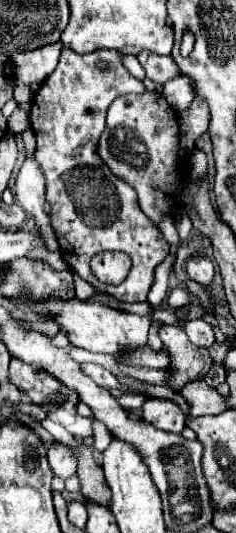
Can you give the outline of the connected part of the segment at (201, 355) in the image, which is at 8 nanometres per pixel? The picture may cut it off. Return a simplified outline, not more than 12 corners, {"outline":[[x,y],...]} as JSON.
{"outline":[[177,325],[157,333],[169,353],[167,387],[179,391],[213,365]]}

